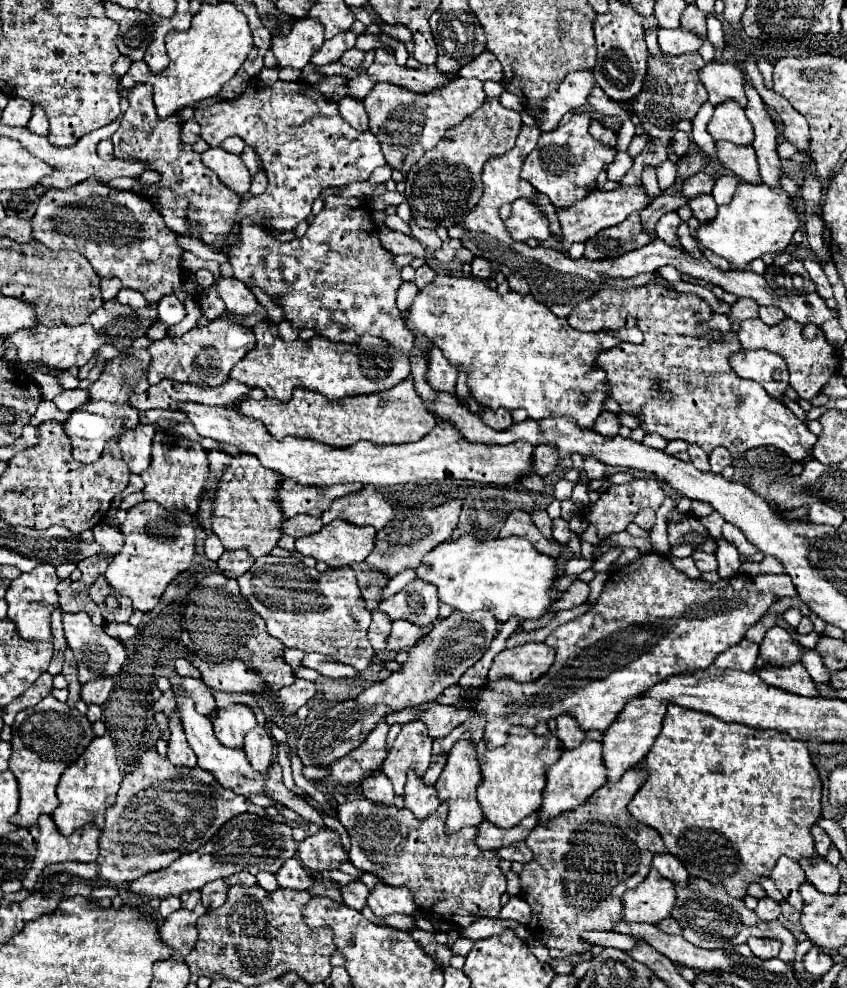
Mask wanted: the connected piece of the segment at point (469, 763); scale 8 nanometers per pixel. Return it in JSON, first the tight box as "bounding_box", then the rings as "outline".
{"bounding_box":[436,736,484,834],"outline":[[[468,736],[460,738],[450,756],[448,756],[448,764],[442,770],[438,782],[436,782],[436,792],[442,804],[448,806],[448,816],[446,816],[446,834],[454,834],[460,832],[462,828],[476,828],[480,826],[480,822],[484,820],[484,814],[476,802],[476,786],[480,784],[480,766],[476,760],[476,748],[470,744]]]}

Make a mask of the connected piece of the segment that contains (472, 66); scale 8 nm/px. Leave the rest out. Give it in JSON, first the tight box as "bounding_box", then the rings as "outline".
{"bounding_box":[458,52,502,82],"outline":[[[482,52],[480,56],[476,56],[470,64],[462,66],[462,70],[458,72],[458,76],[464,78],[478,78],[478,80],[494,80],[500,82],[502,78],[502,66],[496,60],[496,56],[492,56],[492,52]]]}

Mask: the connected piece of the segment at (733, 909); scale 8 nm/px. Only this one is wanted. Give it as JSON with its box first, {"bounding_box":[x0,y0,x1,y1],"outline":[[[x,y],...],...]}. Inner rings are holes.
{"bounding_box":[672,878,796,964],"outline":[[[690,878],[690,884],[686,888],[676,886],[678,892],[678,906],[672,914],[684,926],[684,938],[692,942],[698,948],[722,948],[722,942],[730,944],[744,944],[750,936],[760,936],[760,938],[776,938],[782,942],[780,958],[788,964],[794,964],[796,958],[796,938],[794,934],[784,928],[778,920],[764,922],[756,916],[754,910],[748,910],[742,898],[732,898],[724,886],[712,884],[702,878]],[[772,926],[776,926],[776,932],[772,934]]]}

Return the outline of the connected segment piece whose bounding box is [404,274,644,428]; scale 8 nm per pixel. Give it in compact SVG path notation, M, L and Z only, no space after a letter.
M436 274L434 280L416 294L412 306L406 310L404 324L408 330L426 336L434 346L438 346L454 368L466 370L466 384L478 404L492 410L506 408L510 412L524 408L536 422L550 416L566 416L574 418L580 428L592 428L592 422L596 420L596 414L602 412L602 402L606 400L604 372L594 368L596 354L614 348L620 342L640 344L644 340L640 328L578 332L572 330L564 318L552 314L548 306L536 302L530 294L520 296L518 292L508 292L500 296L480 278L456 278L446 274Z

